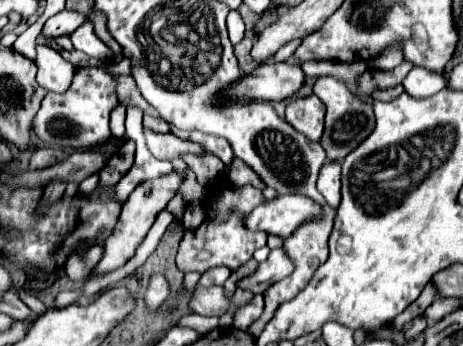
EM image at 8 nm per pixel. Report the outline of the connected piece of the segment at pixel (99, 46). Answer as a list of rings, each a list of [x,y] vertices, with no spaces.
[[[89,20],[71,34],[71,42],[73,42],[75,50],[85,52],[87,56],[93,56],[93,58],[97,58],[101,62],[109,62],[109,64],[121,62],[121,56],[113,54],[113,50],[105,42],[101,42],[97,38],[97,34],[93,32],[93,24]]]

